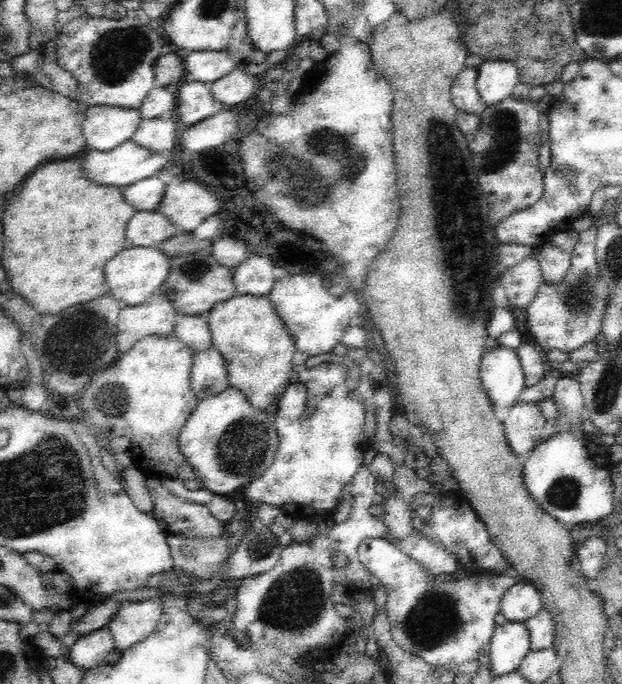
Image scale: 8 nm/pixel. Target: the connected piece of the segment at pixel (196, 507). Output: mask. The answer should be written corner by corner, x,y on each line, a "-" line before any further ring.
156,476
147,479
154,479
154,488
148,490
153,504
150,512
166,534
184,533
192,537
213,537
224,530
227,524
215,518
207,505
184,501
166,489

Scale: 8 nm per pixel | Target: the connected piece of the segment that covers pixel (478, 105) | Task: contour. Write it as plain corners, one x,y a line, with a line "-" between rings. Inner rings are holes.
464,67
462,72
454,79
451,86
452,102
456,110
472,114
482,114
487,107
480,98
477,82
478,68

